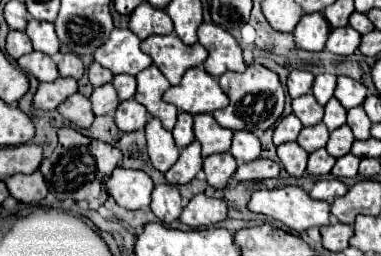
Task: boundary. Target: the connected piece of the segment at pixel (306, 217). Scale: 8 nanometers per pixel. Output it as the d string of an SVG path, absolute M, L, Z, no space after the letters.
M302 187L258 189L254 191L248 209L282 221L298 233L306 231L308 227L330 223L330 203L312 199Z

